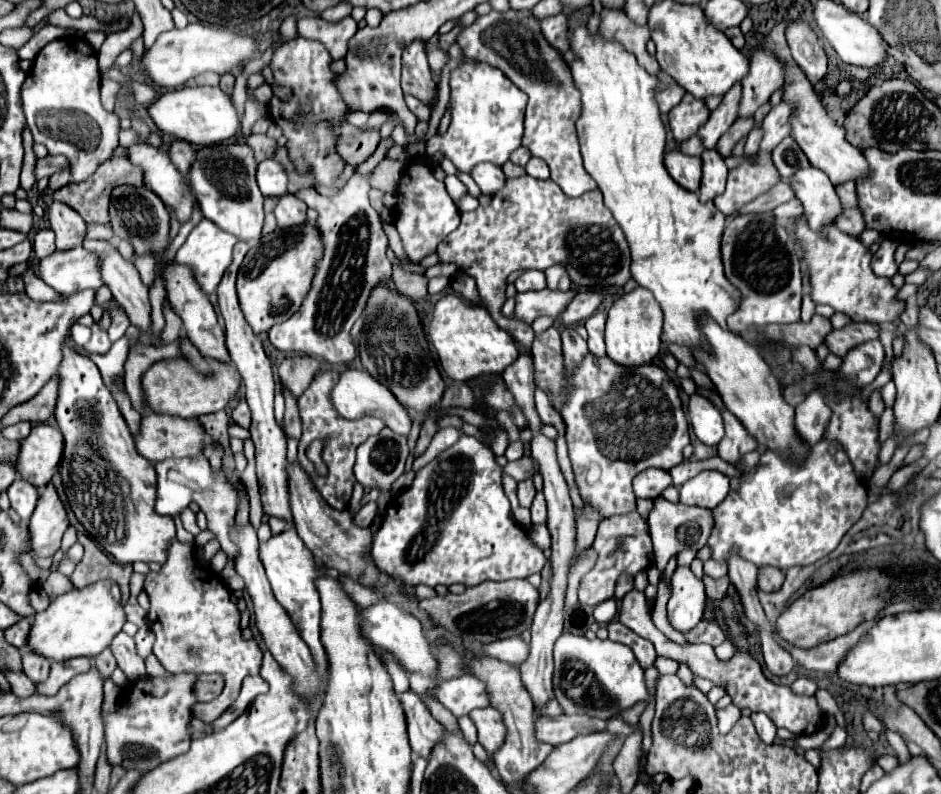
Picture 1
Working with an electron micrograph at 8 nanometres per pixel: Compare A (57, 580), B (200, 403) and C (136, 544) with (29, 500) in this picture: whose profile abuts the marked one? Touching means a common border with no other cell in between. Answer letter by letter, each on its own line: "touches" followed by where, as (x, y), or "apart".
A: apart
B: apart
C: apart

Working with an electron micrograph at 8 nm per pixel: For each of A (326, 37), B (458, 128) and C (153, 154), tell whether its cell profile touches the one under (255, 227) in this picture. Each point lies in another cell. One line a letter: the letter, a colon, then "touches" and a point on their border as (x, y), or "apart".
A: apart
B: apart
C: touches (193, 194)

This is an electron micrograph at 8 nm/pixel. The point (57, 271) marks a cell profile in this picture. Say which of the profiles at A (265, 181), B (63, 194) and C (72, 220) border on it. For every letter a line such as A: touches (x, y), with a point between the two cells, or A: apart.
A: apart
B: apart
C: touches (68, 249)

